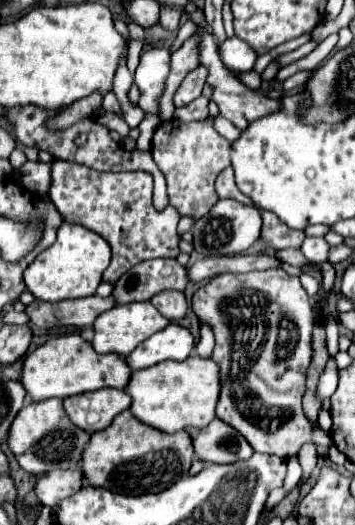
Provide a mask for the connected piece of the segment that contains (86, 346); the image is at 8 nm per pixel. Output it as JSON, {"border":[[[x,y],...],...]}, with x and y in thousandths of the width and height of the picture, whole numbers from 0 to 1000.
{"border":[[[223,636],[132,648],[70,678],[59,705],[59,731],[70,747],[93,758],[93,766],[115,766],[132,758],[189,758],[200,750],[234,750],[285,739],[346,743],[363,720],[369,701],[358,701],[352,682],[341,682],[335,674],[273,674],[256,655]]]}

